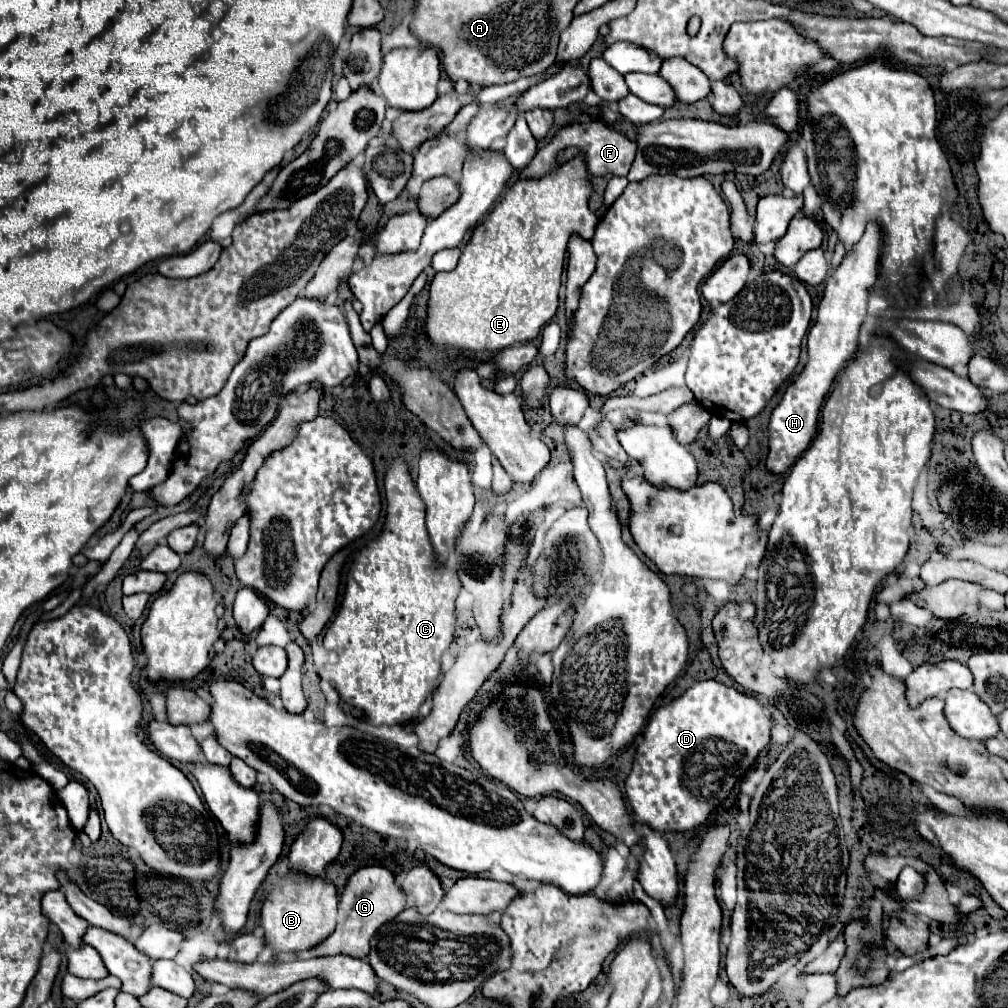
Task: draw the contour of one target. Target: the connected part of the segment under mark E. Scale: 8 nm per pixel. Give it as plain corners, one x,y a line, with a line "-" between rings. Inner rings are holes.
578,148
558,152
556,166
538,180
518,180
494,204
486,218
476,226
458,266
452,272
438,272
430,286
428,334
436,346
452,346
472,352
498,352
516,342
534,340
542,326
550,322
558,306
560,276
564,252
572,236
592,240
598,218
590,212
588,200
592,182
588,176
586,156

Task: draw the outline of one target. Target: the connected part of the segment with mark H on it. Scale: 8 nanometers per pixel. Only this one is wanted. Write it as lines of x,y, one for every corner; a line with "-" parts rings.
874,220
866,224
866,232
858,244
844,256
842,264
828,278
822,302
818,306
818,320
808,334
808,364
804,372
788,386
780,404
774,408
768,428
768,458
766,466
774,474
786,472
794,460
810,446
818,428
818,410
830,392
836,374
850,362
858,350
858,330
866,316
870,288
878,278
878,264
882,254
882,226

